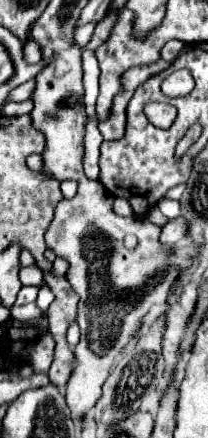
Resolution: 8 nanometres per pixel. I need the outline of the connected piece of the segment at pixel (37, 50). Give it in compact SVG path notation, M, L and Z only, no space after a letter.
M29 41L29 43L25 45L25 61L27 61L27 63L37 63L37 61L41 61L41 57L43 57L41 45L35 43L35 41Z

